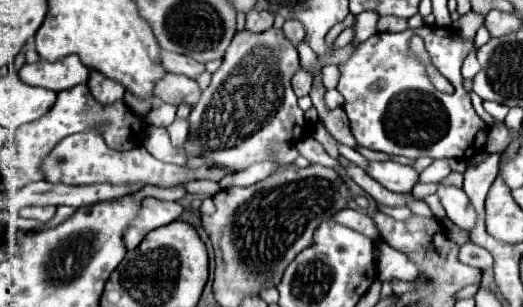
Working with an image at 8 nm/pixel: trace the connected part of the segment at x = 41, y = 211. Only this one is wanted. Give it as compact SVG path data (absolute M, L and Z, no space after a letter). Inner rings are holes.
M31 206L31 208L23 208L19 214L21 214L23 218L37 218L37 220L41 220L41 222L49 222L49 220L55 216L55 208L51 208L51 206L43 206L43 208Z

